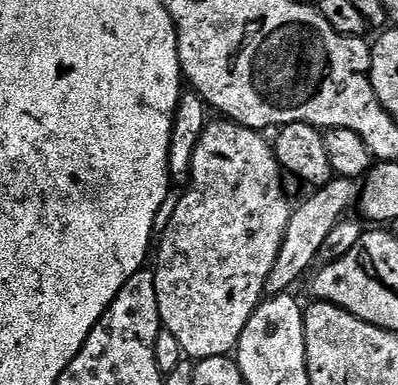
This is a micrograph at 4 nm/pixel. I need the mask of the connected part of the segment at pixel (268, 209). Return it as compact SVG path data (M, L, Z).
M230 120L218 121L212 121L203 129L203 135L197 144L191 162L189 188L182 191L177 204L177 212L173 212L165 232L158 239L159 255L156 256L155 263L153 263L155 287L157 288L157 308L159 309L159 321L162 329L173 332L173 336L177 336L177 344L181 344L184 355L191 360L212 358L213 356L226 358L238 347L241 332L245 332L245 324L249 324L253 312L258 308L259 303L264 301L269 272L273 272L273 264L277 264L277 252L281 252L281 240L291 219L293 209L293 202L287 199L287 194L283 191L285 174L275 158L272 143L268 139L266 142L263 139L266 137L260 131L251 130L248 126L238 126L236 122Z

